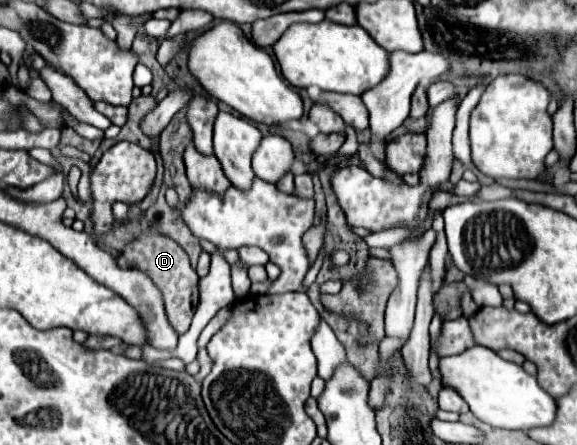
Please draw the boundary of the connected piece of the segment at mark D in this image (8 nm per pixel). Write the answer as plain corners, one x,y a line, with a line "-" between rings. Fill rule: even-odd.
143,232
139,238
131,240
123,248
123,252
117,256
117,264
121,268
135,268
145,272
163,294
167,320
173,326
173,330
177,330
179,336
189,330
191,318
195,314
195,306
199,304
199,276
191,268
189,256
175,240
171,240
161,232

